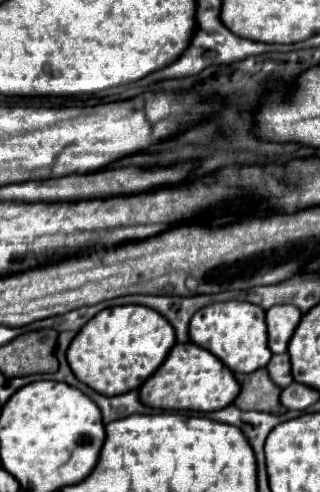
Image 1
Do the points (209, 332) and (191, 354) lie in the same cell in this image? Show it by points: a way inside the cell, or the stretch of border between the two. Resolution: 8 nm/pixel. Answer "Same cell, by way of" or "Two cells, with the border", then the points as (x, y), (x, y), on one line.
Two cells, with the border (190, 340), (210, 351), (236, 374)

